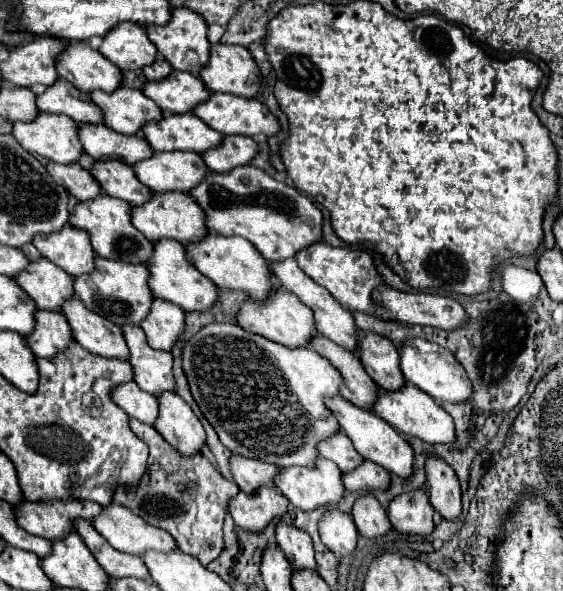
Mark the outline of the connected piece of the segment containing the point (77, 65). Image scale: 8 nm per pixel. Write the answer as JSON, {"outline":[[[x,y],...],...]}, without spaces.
{"outline":[[[71,42],[67,52],[57,60],[57,68],[61,78],[87,94],[93,90],[111,94],[123,84],[123,72],[85,42]]]}

